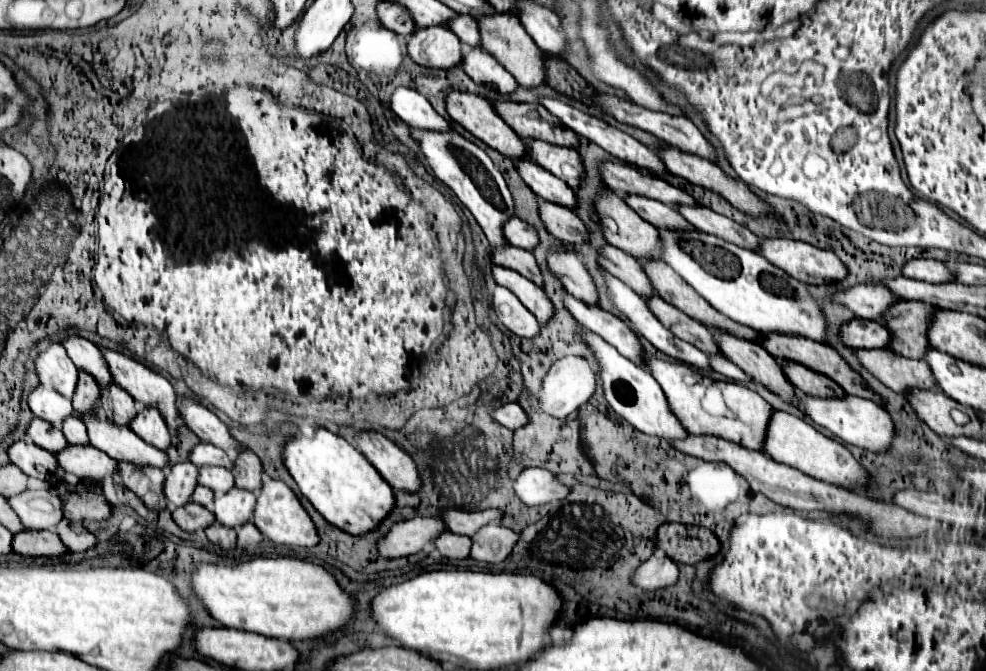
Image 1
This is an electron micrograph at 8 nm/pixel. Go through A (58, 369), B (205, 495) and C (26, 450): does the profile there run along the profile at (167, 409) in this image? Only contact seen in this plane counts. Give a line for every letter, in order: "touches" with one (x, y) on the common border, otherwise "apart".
A: apart
B: apart
C: apart

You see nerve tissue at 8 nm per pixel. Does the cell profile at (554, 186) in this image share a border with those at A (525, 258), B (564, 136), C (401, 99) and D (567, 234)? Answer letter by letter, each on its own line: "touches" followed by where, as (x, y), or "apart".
A: apart
B: apart
C: apart
D: touches (557, 203)

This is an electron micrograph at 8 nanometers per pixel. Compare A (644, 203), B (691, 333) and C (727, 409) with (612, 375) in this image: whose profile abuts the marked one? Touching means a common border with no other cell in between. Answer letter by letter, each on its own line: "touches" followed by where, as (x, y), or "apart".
A: apart
B: apart
C: touches (665, 399)

